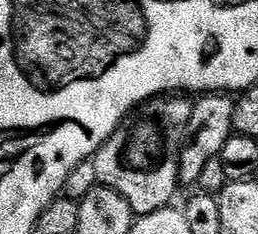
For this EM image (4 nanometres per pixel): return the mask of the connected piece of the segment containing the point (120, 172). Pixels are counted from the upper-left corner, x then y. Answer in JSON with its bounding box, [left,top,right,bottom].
[94,94,193,216]

